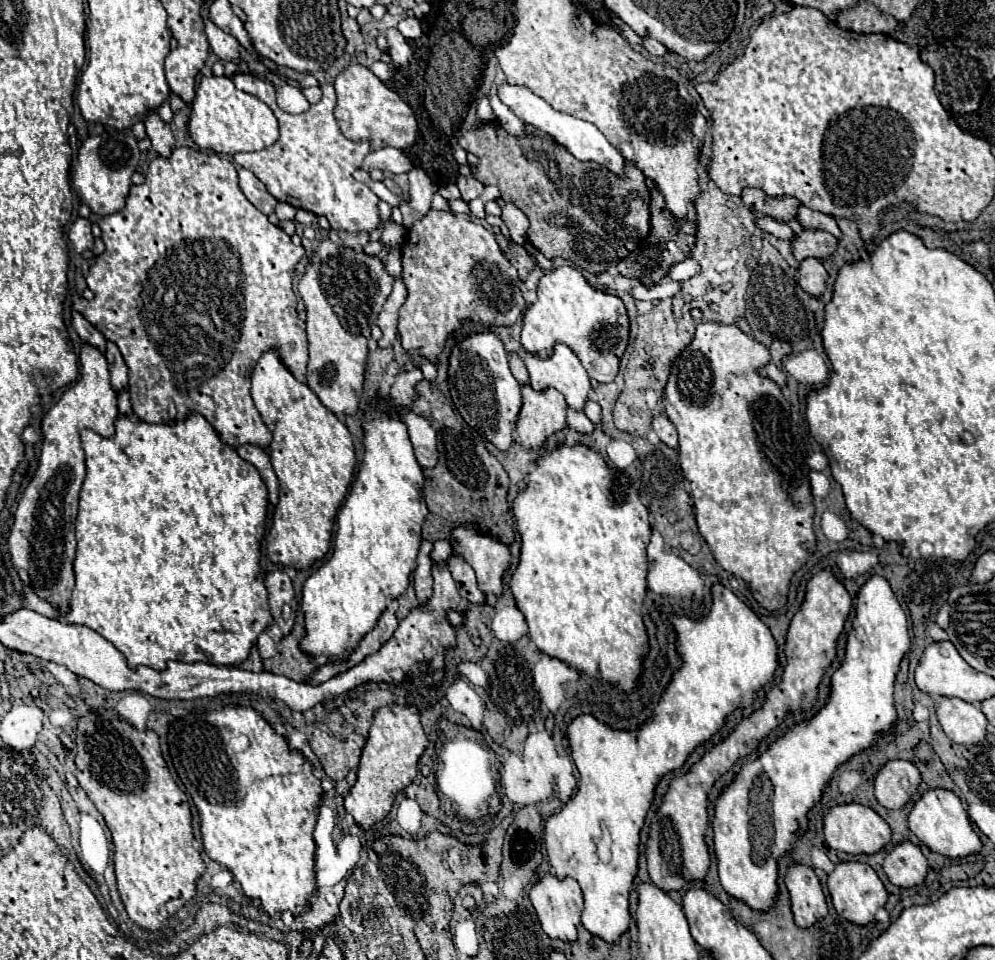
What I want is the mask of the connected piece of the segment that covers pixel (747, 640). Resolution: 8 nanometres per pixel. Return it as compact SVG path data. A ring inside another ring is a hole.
M712 585L710 593L712 593L712 607L704 617L694 619L688 615L668 615L668 621L676 631L676 651L682 657L682 665L680 669L674 671L652 715L638 729L634 731L612 729L604 721L596 719L592 713L582 713L568 723L570 753L580 771L578 793L562 807L562 811L554 813L546 821L544 843L546 843L548 859L554 873L560 879L574 877L580 883L580 889L584 895L582 925L590 933L602 937L608 943L616 943L630 923L628 895L638 869L640 829L644 825L646 811L650 809L656 783L664 773L682 767L686 757L694 751L694 747L700 745L702 741L708 741L724 725L728 713L732 713L736 707L750 705L754 699L754 693L762 685L772 681L774 671L778 667L778 657L776 657L778 647L768 625L746 603L742 603L728 587ZM600 821L604 821L612 837L612 859L608 863L602 863L596 855L594 839L600 837L602 833Z

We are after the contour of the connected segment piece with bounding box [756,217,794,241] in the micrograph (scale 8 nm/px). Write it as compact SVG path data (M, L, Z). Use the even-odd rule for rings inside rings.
M758 217L758 219L756 219L756 225L758 225L760 229L764 229L766 233L772 233L772 235L776 235L776 237L780 237L780 239L786 239L786 241L790 241L792 235L794 235L794 231L792 231L790 225L780 223L780 221L774 221L772 217Z

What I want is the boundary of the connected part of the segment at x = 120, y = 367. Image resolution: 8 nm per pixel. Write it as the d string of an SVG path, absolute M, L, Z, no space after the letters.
M112 341L106 343L106 359L110 365L110 379L112 379L114 389L116 391L124 389L128 385L128 369L126 369L126 363L122 359L120 349Z

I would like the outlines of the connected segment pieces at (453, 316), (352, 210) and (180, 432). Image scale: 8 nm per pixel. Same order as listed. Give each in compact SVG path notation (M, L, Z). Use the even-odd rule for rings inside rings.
M432 209L408 231L402 247L402 265L408 287L408 299L400 307L398 323L402 347L412 353L426 355L434 363L438 361L438 353L442 351L446 337L464 321L474 321L484 329L494 329L502 325L514 325L526 309L526 301L518 289L518 273L512 263L502 255L494 239L494 231L486 229L482 223L460 219L450 211Z
M236 73L232 77L234 85L240 91L256 95L264 101L280 123L280 139L254 153L236 153L234 163L250 169L268 189L268 193L292 207L306 209L314 215L324 215L330 221L332 229L340 231L374 231L378 227L378 197L360 181L352 177L356 169L362 167L366 155L372 153L370 141L350 141L342 135L332 111L336 107L336 91L332 83L320 85L322 99L316 105L310 105L308 111L300 115L290 115L276 103L274 85L266 83L254 73Z
M190 411L186 419L176 421L174 425L166 423L146 423L128 415L116 417L116 433L112 437L102 437L92 429L84 429L80 433L82 449L86 453L86 479L80 491L80 509L76 517L76 541L78 553L74 561L76 573L76 587L72 591L70 609L66 614L61 614L54 609L48 601L40 599L36 593L28 591L24 599L28 601L30 609L46 617L59 620L62 623L86 625L100 633L106 641L110 641L128 661L128 667L148 665L152 669L164 669L168 659L180 659L184 663L214 663L214 665L240 665L248 659L252 645L256 643L258 635L272 623L272 615L268 609L268 591L264 587L264 579L260 575L260 541L264 537L264 523L268 511L268 493L266 485L248 461L242 461L236 449L222 443L214 427L196 411Z

